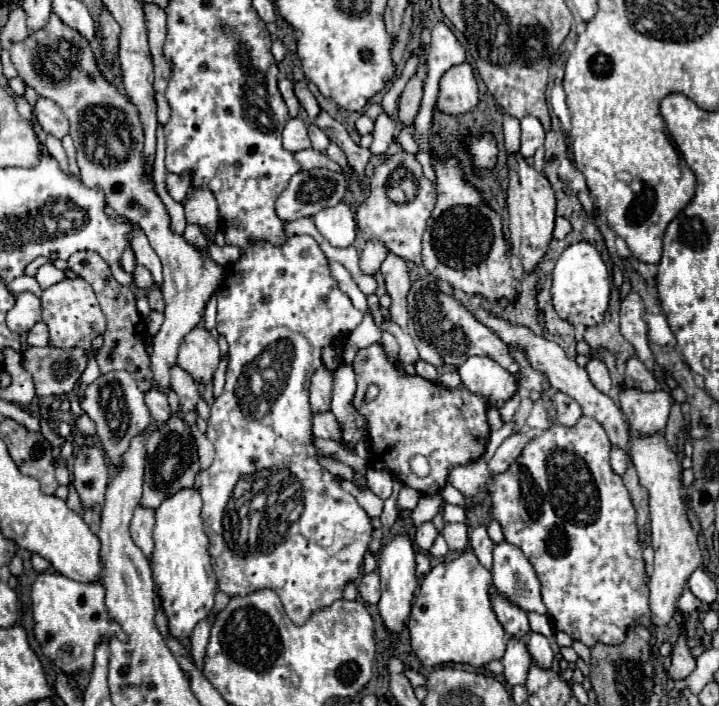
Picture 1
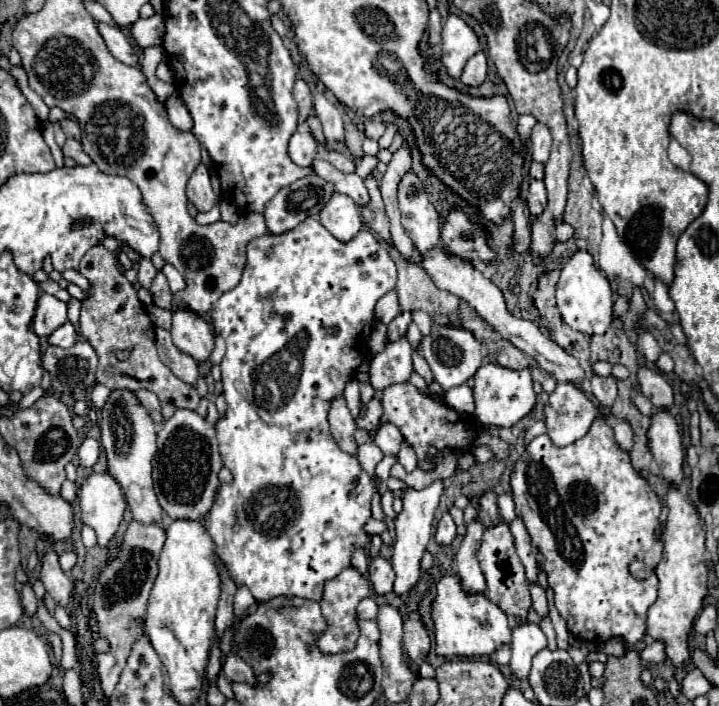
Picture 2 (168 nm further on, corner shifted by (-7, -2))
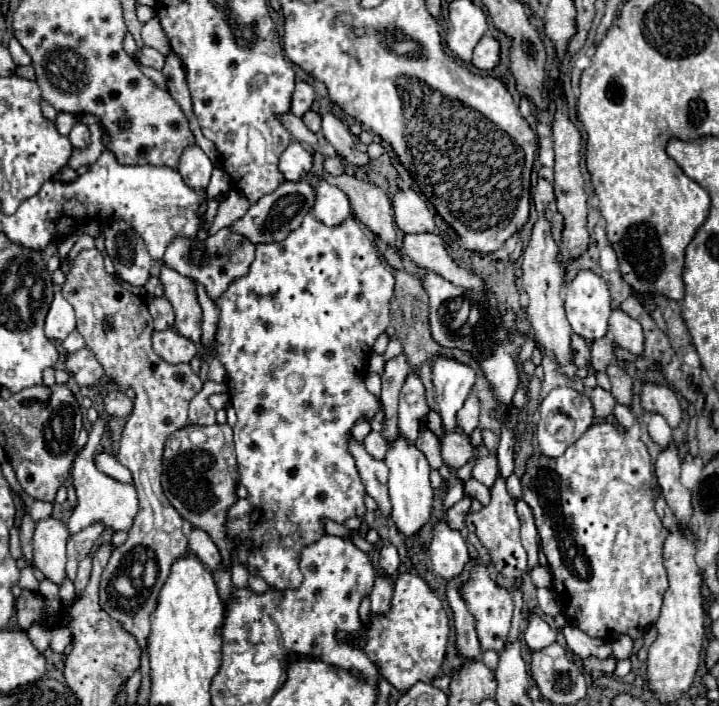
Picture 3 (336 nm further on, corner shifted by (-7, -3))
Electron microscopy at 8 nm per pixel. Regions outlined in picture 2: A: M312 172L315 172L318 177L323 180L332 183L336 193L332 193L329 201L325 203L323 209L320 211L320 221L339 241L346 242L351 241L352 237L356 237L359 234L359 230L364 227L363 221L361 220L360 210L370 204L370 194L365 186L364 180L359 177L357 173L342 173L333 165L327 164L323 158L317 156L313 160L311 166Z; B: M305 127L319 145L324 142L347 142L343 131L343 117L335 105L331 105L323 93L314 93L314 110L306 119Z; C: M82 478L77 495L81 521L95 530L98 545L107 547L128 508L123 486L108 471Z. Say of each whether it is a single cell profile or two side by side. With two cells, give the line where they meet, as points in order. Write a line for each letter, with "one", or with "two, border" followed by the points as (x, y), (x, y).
A: two, border (336, 192), (346, 194), (360, 209)
B: two, border (313, 112), (318, 118), (326, 141)
C: one

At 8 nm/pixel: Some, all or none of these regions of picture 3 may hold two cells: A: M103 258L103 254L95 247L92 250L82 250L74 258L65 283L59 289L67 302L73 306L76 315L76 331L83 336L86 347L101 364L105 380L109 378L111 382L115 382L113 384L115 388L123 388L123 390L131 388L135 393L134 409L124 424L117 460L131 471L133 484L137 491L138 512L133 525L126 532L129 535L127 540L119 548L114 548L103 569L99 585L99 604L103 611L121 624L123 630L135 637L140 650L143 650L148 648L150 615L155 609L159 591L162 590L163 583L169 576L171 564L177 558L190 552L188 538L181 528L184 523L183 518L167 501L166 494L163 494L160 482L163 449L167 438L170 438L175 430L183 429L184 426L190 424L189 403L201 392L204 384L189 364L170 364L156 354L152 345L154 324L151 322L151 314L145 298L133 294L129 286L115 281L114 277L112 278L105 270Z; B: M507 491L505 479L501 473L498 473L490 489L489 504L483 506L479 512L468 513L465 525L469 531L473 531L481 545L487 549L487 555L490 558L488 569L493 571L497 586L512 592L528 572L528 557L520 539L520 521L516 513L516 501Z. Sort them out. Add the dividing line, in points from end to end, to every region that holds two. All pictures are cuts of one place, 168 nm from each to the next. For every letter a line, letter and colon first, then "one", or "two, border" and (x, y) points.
A: one
B: one

